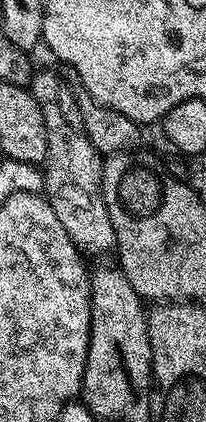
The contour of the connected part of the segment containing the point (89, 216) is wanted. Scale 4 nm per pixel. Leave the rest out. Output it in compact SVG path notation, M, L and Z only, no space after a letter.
M39 68L29 83L30 94L40 103L44 115L44 127L48 135L48 155L44 162L46 188L44 196L50 202L60 227L68 231L72 243L83 254L106 253L116 246L116 231L112 219L108 219L108 207L102 194L103 154L92 147L92 143L81 129L72 127L60 111L59 92L64 85L50 69Z

